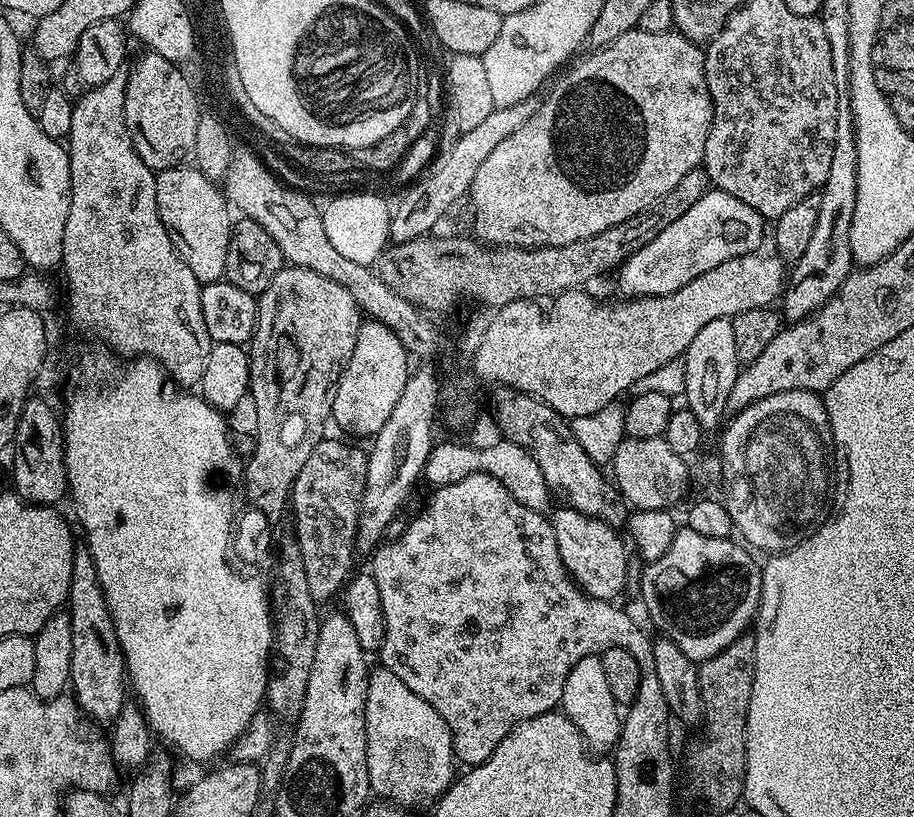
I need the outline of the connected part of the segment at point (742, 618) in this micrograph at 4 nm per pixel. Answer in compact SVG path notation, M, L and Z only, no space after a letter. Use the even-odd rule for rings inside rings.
M687 526L681 527L674 534L674 542L670 542L670 550L666 550L662 558L647 561L640 573L638 587L649 618L664 631L661 633L667 639L675 642L686 658L697 662L714 658L714 654L726 650L730 642L753 627L756 613L760 610L761 565L758 560L756 564L755 558L747 547L741 546L735 539L705 538Z

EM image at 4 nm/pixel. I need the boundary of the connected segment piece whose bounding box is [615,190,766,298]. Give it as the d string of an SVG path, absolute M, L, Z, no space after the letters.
M719 190L704 192L702 198L698 198L698 202L694 202L694 206L686 210L686 214L682 214L682 218L670 222L670 226L666 226L666 230L662 230L662 234L658 234L654 242L646 242L642 250L635 252L629 260L620 265L615 273L616 288L621 292L619 295L624 298L635 298L674 294L674 290L682 290L686 282L694 282L694 278L706 274L706 270L714 270L722 266L722 262L730 258L753 255L759 249L756 247L766 240L764 227L766 227L766 221L758 214L758 210L746 206L746 202L738 202L734 194L726 194Z

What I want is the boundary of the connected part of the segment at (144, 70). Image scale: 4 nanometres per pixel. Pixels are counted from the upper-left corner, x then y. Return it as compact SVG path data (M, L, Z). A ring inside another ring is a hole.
M151 50L145 51L144 54L145 56L128 72L124 113L126 130L130 130L130 142L134 142L134 150L138 150L138 158L142 158L142 162L146 162L146 166L150 166L153 170L183 168L195 154L198 131L196 112L200 107L197 89L179 72L180 68L175 63L167 61Z

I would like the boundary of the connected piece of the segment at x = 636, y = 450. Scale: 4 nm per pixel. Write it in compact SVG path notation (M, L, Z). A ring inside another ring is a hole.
M663 436L658 438L625 438L618 446L610 465L611 479L617 493L633 509L646 510L671 509L684 496L688 488L688 468L685 457L674 454ZM616 479L616 484L615 480Z

